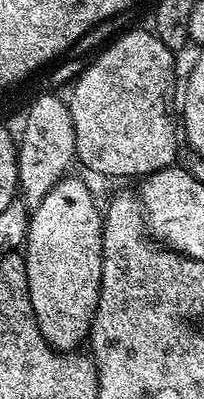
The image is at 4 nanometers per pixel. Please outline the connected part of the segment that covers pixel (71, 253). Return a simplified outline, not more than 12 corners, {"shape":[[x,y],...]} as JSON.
{"shape":[[65,177],[31,208],[30,301],[58,351],[89,338],[104,221]]}

